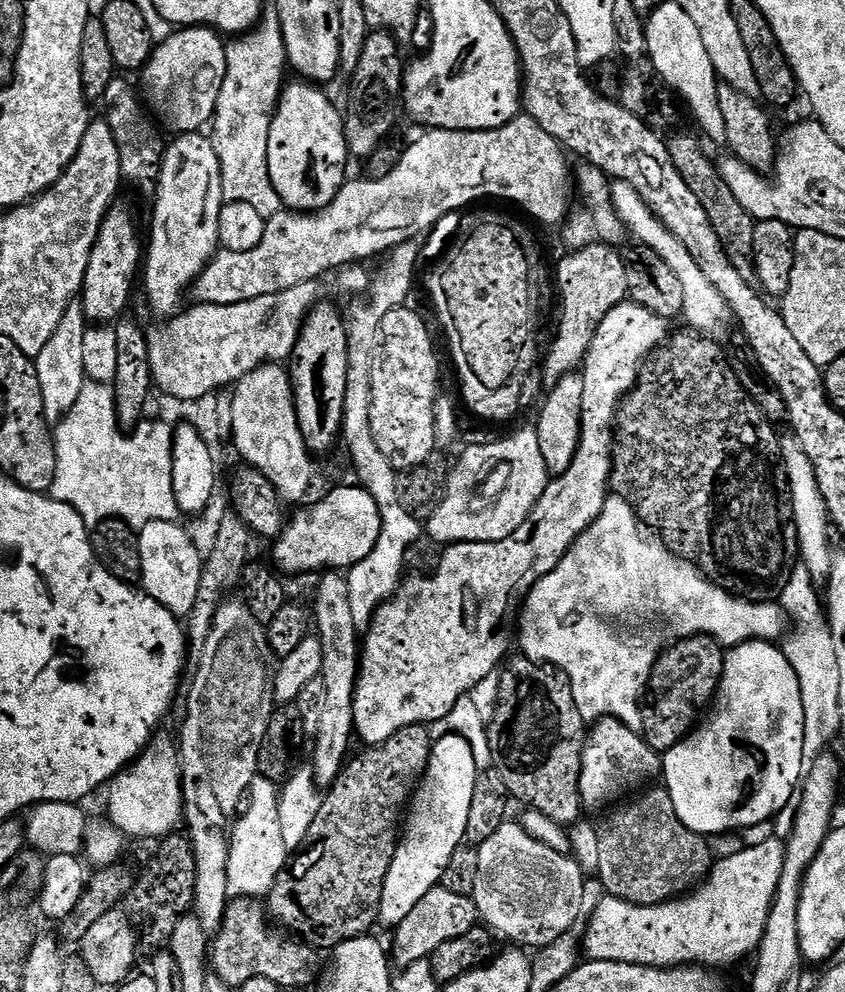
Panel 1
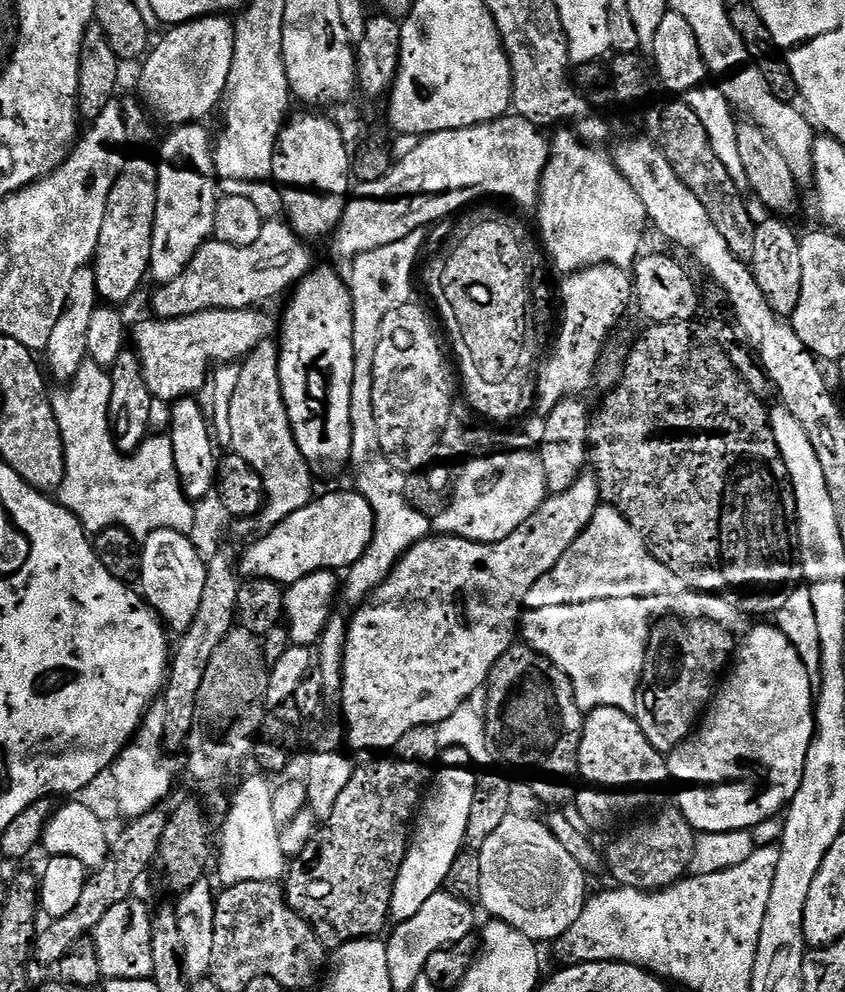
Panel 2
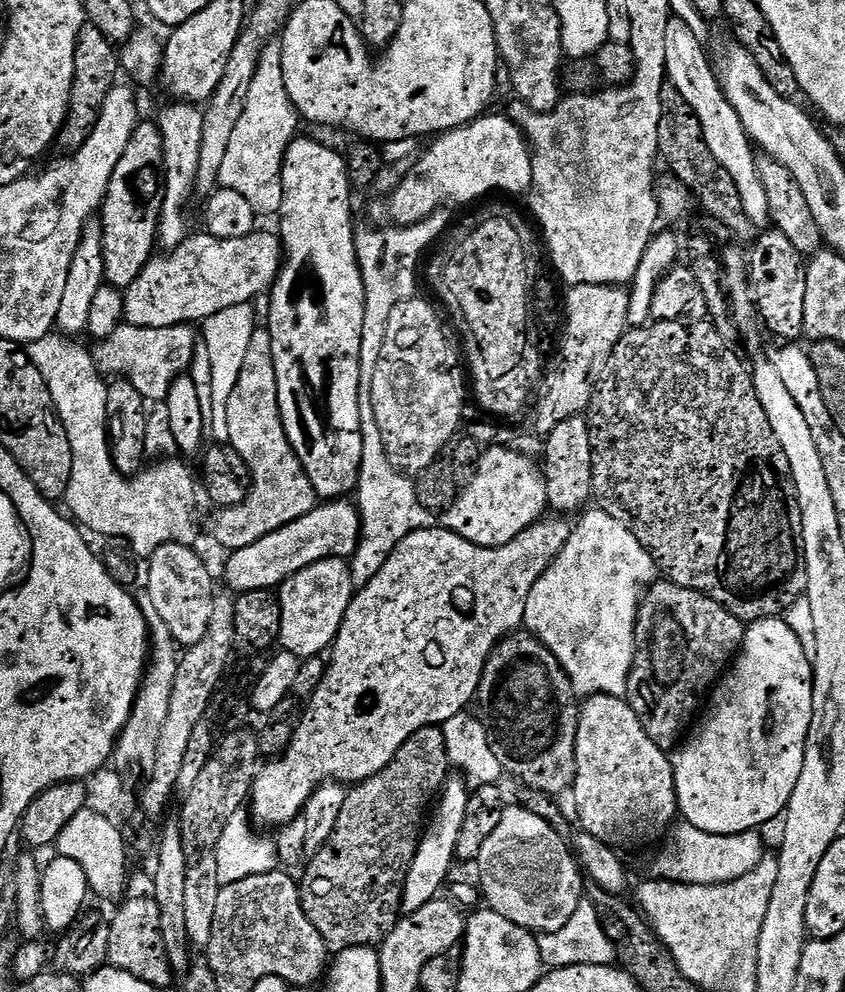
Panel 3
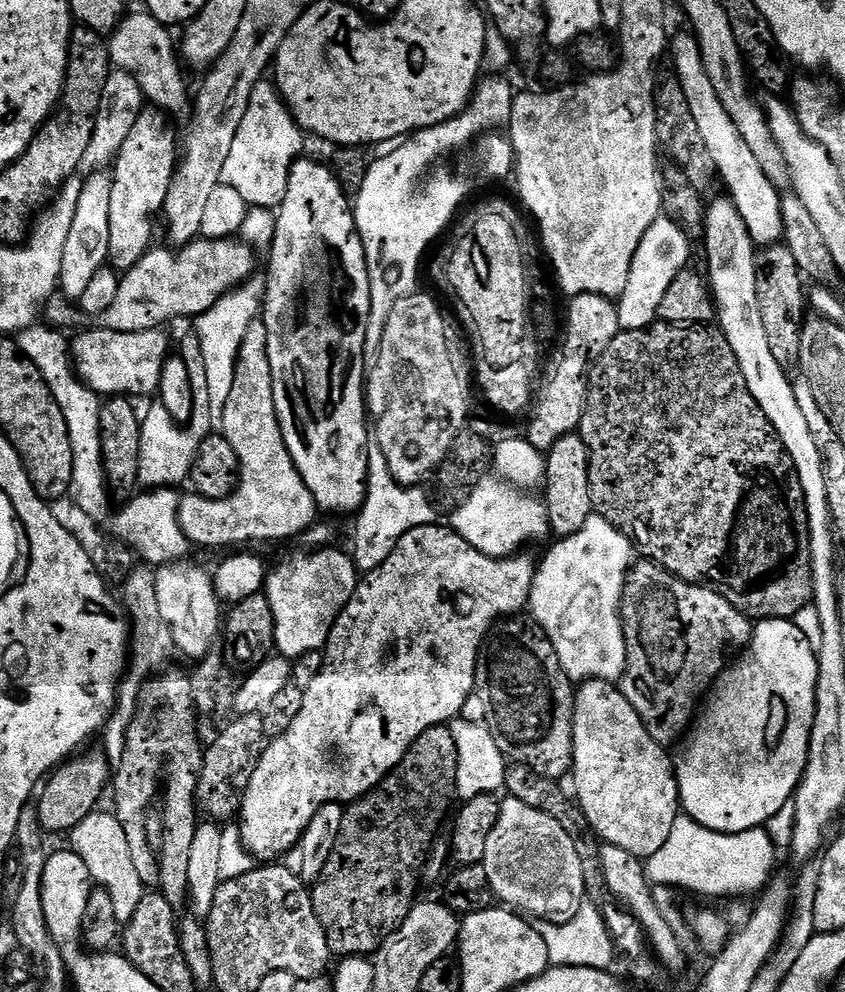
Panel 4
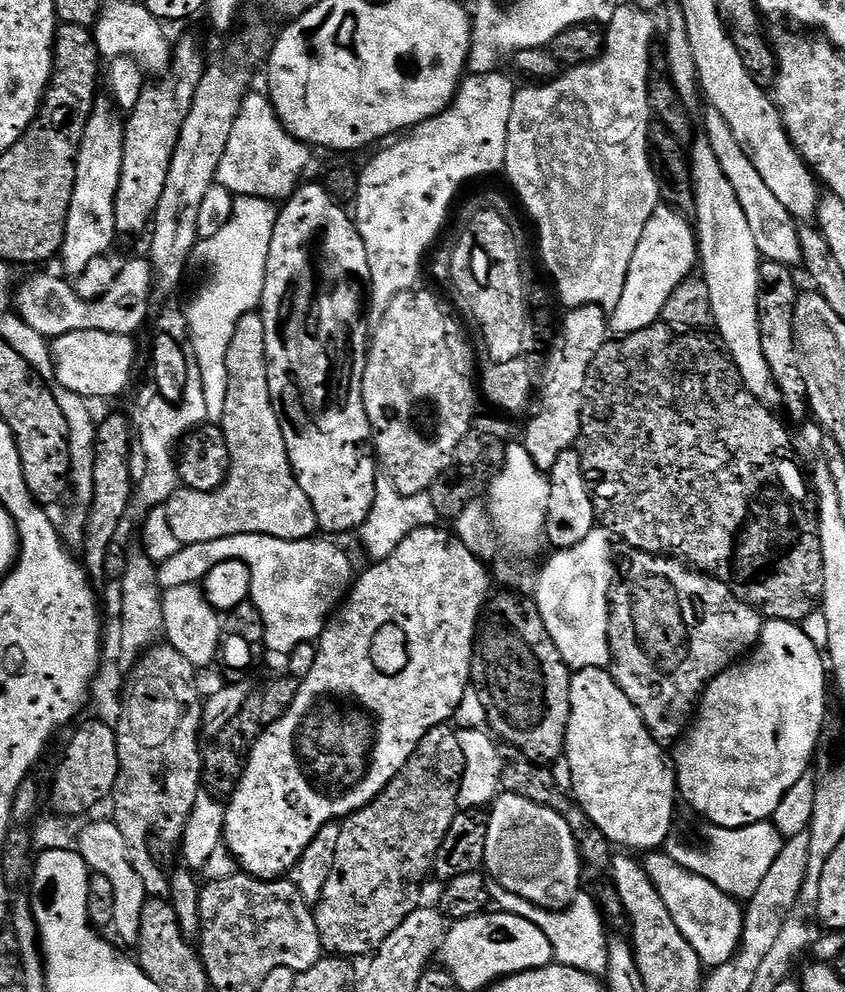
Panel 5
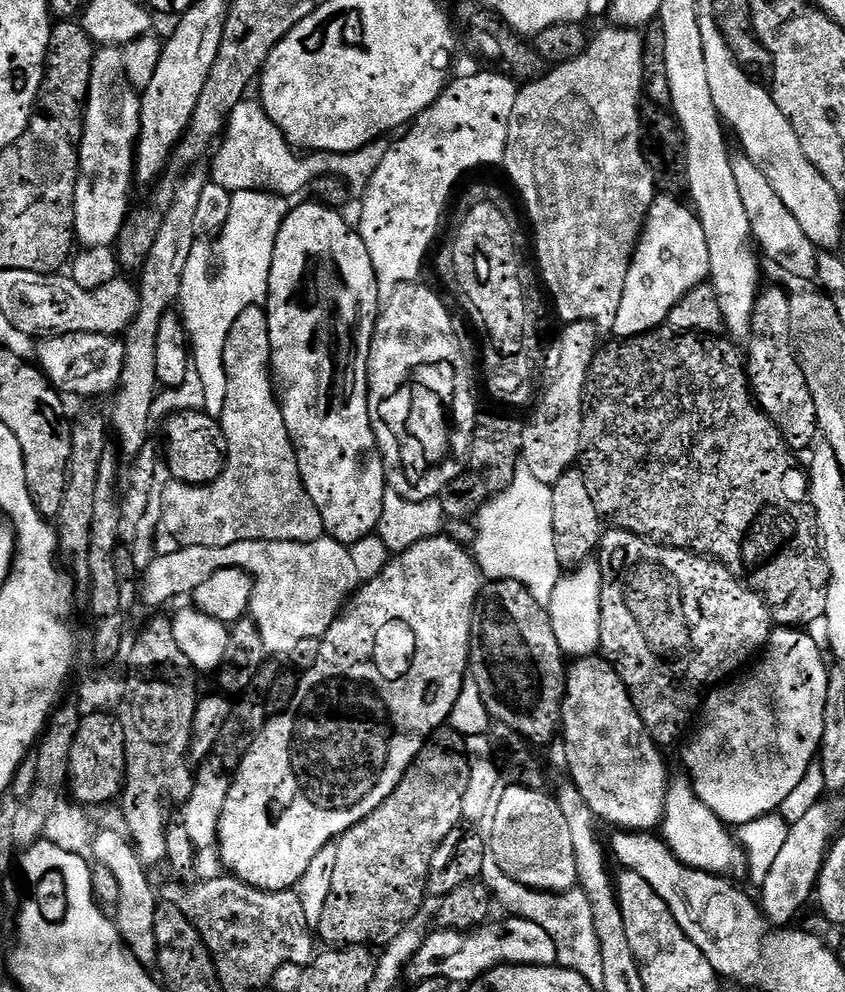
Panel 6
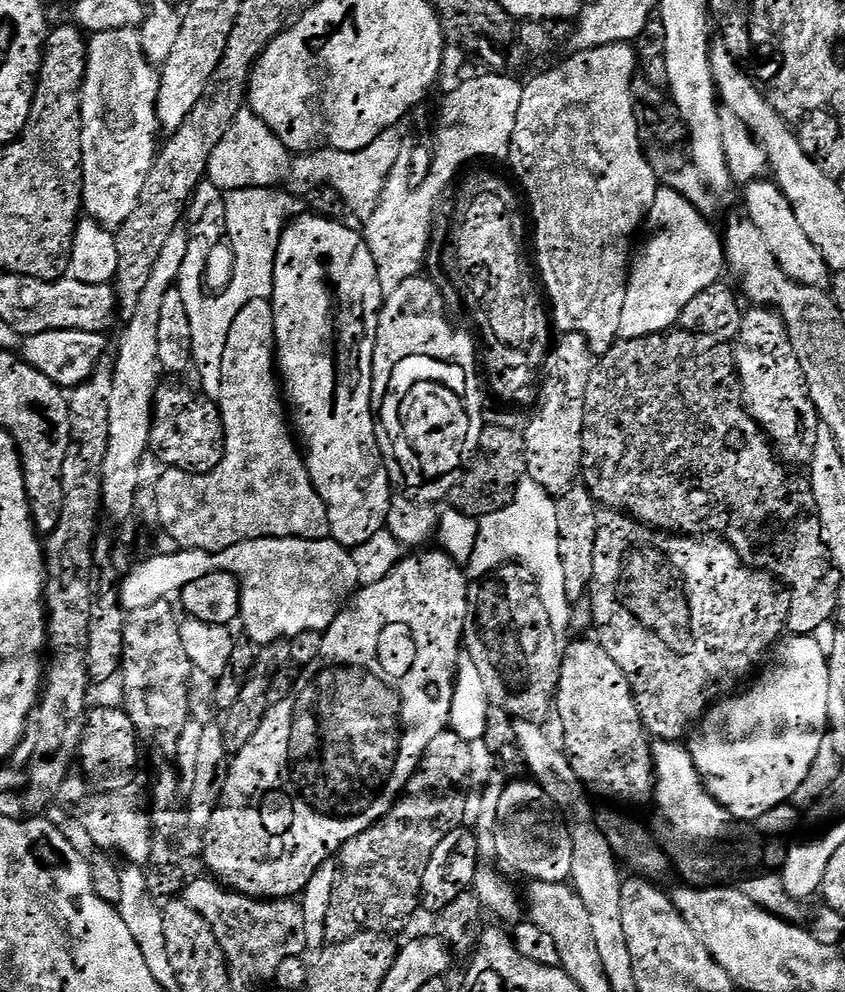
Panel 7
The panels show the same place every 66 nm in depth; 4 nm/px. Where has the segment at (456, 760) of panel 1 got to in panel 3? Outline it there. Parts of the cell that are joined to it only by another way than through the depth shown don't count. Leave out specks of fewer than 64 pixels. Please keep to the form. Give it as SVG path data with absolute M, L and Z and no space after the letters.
M456 778L449 779L443 792L440 793L438 803L435 805L420 837L420 845L404 883L404 897L400 906L405 913L422 910L422 906L426 906L426 902L437 899L439 892L436 891L440 887L442 889L445 887L448 871L451 870L456 860L458 833L462 831L462 818L466 818L466 802L469 795L468 785L460 778L457 780Z

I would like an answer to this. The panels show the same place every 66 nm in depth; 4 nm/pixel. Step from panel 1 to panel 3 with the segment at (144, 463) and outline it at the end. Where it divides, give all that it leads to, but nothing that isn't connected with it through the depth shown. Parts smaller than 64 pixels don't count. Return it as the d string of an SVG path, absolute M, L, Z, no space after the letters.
M49 334L32 341L26 348L30 362L38 366L38 374L42 374L46 390L50 390L50 398L54 398L56 413L62 426L66 426L66 438L70 438L74 470L70 470L70 486L63 503L68 504L71 519L81 529L97 532L100 538L126 538L141 558L151 558L167 544L192 546L198 535L198 480L193 469L191 472L183 459L160 458L155 461L156 468L145 467L136 476L120 473L108 449L108 384L96 367L91 351L84 349L80 342L66 334Z

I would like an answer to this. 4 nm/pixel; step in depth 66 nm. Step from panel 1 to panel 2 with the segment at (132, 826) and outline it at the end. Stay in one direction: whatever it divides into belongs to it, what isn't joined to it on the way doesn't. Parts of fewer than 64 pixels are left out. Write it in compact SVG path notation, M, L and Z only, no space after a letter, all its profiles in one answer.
M149 709L131 743L120 752L111 767L117 781L119 810L125 819L133 820L155 810L174 788L172 770L164 762L163 736L164 714L159 709Z

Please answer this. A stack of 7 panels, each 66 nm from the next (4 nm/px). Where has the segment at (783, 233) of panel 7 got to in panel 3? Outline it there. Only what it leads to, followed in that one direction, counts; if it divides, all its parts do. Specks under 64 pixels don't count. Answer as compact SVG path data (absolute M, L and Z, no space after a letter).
M673 19L666 26L666 70L667 83L672 84L690 102L690 110L698 114L698 122L702 122L702 134L706 138L706 146L710 146L710 154L722 162L722 170L734 178L734 186L738 186L738 194L742 197L742 210L746 210L746 218L754 222L757 230L764 230L770 224L770 201L766 199L766 190L762 187L762 178L758 178L754 145L748 139L742 126L742 118L738 118L738 110L730 106L726 94L720 85L717 69L708 61L704 53L705 41L699 40L686 26L686 22Z

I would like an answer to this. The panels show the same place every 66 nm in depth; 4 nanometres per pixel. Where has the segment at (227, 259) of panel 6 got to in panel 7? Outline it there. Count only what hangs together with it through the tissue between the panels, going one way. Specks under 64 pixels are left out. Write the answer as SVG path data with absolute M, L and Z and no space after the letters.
M279 187L243 188L227 193L227 197L226 240L227 243L232 243L232 277L229 278L228 285L217 296L207 296L204 293L205 249L200 246L189 247L178 281L182 302L186 302L186 314L190 314L192 368L200 379L199 391L214 401L219 401L220 398L222 353L226 351L226 337L230 335L234 318L238 318L238 310L242 310L246 302L269 299L274 290L274 262L280 239L290 220L288 211L292 208L291 198L293 199Z

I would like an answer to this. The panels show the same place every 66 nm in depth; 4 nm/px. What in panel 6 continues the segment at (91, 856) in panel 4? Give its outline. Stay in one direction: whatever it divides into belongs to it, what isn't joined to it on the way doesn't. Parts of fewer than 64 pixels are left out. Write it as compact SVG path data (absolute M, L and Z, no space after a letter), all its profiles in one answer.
M104 830L94 837L93 859L108 870L113 871L114 878L121 889L119 904L114 910L114 919L120 936L133 954L139 958L145 968L156 968L157 939L154 938L154 914L158 903L156 890L148 878L149 873L140 862L130 838L123 831Z

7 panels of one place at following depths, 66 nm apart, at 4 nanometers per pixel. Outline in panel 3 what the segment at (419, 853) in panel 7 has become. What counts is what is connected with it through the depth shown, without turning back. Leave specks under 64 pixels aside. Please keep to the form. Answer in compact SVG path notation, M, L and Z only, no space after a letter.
M433 726L406 738L398 754L394 754L392 761L378 770L378 774L347 789L333 834L316 856L307 861L308 869L304 872L304 880L302 878L301 902L305 915L325 940L329 953L337 954L350 947L379 946L396 929L402 918L400 903L404 897L404 883L420 845L426 817L450 779L448 770L450 761L443 727Z

